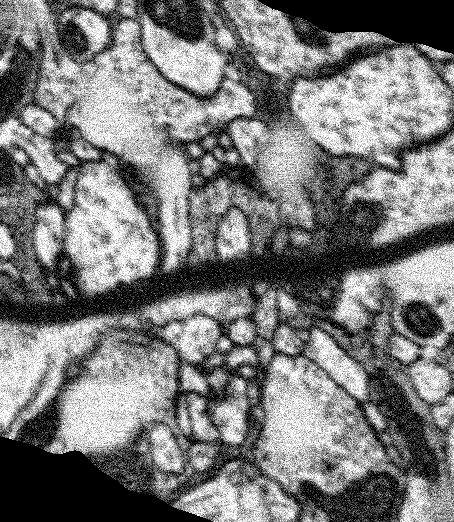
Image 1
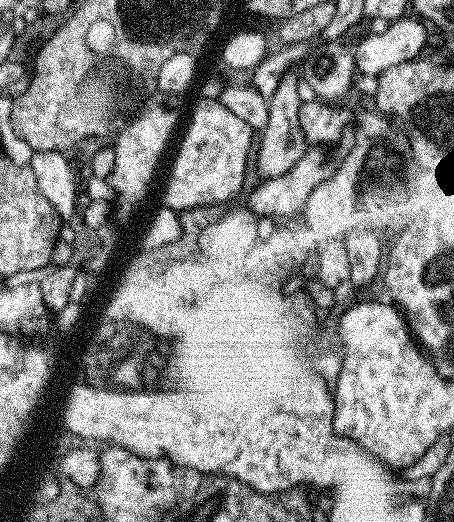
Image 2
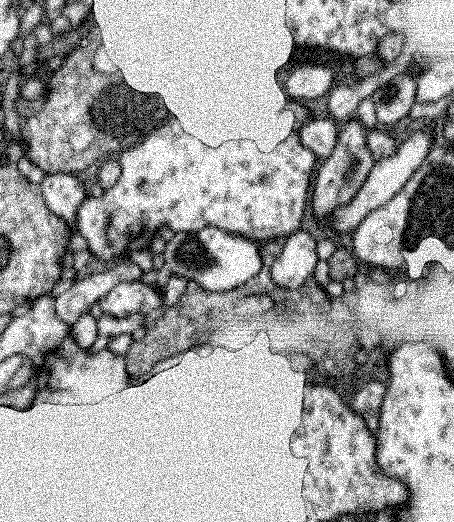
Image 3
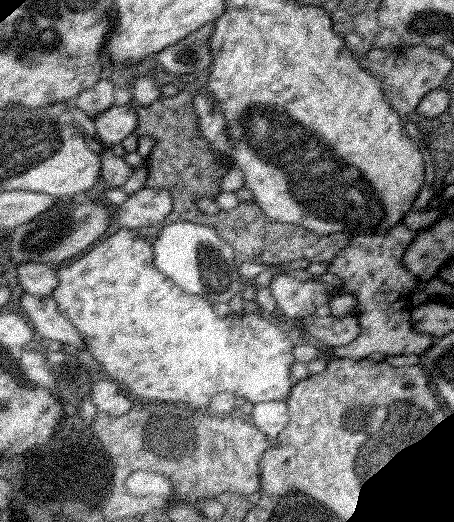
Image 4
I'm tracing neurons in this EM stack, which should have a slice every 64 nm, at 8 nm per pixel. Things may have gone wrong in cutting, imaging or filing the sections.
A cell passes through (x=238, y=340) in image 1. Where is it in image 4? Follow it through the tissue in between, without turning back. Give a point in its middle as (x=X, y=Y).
(x=340, y=304)

